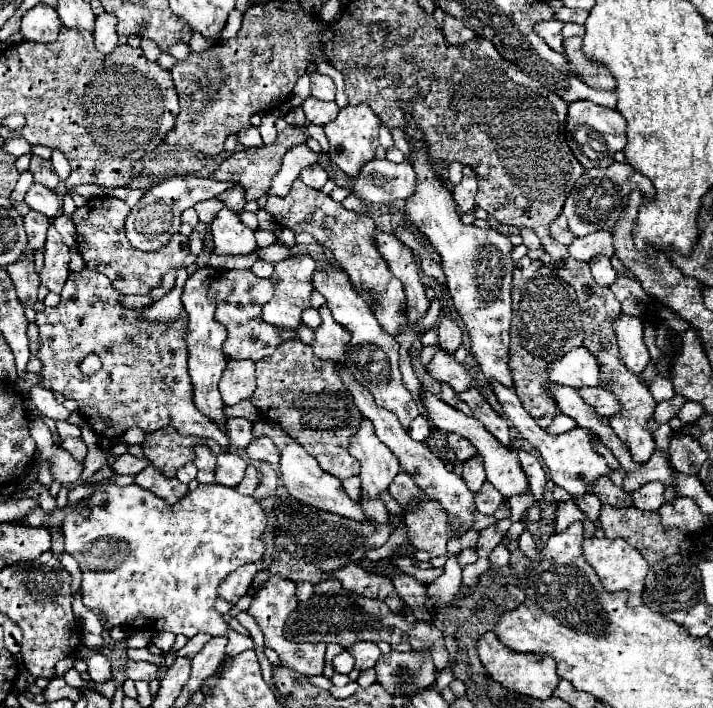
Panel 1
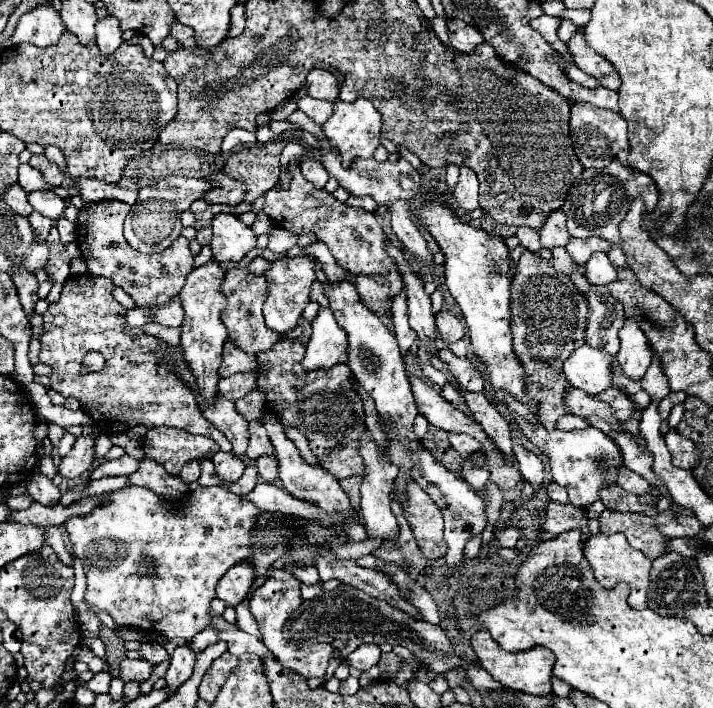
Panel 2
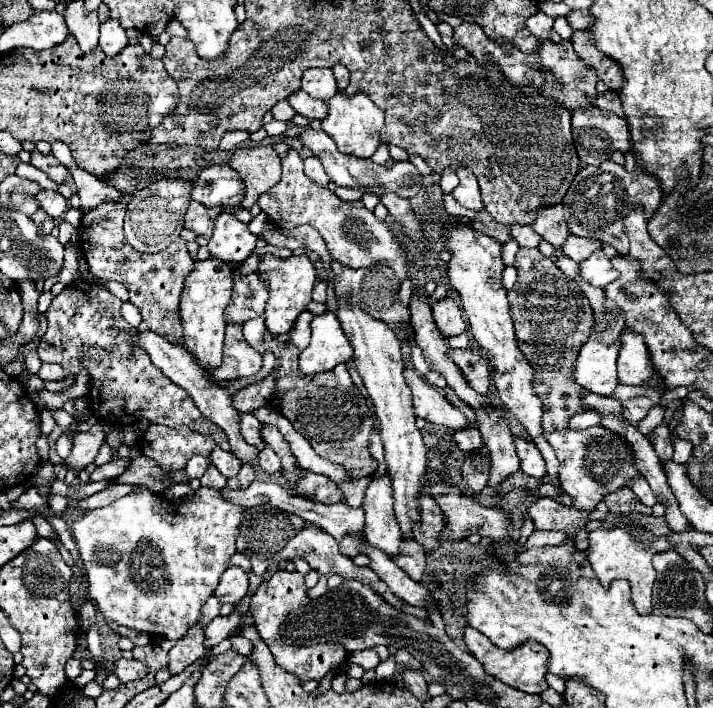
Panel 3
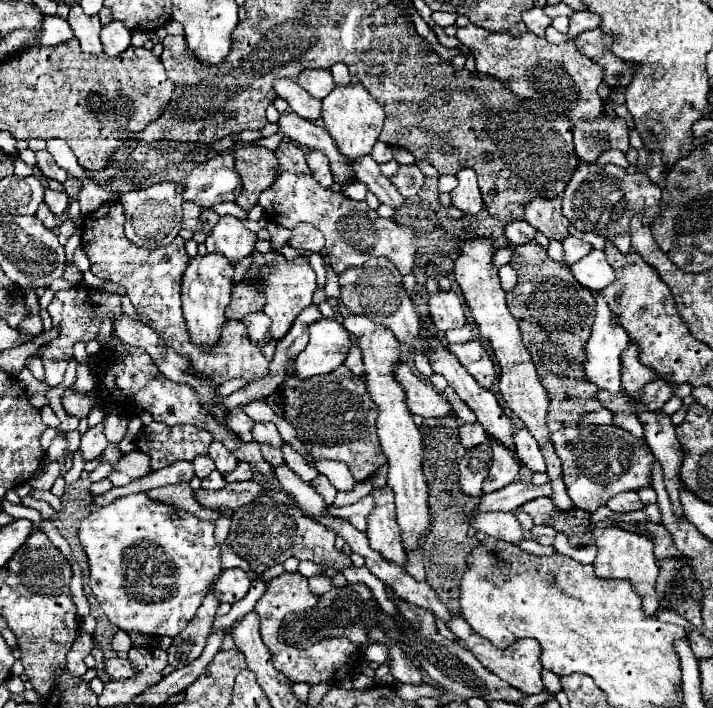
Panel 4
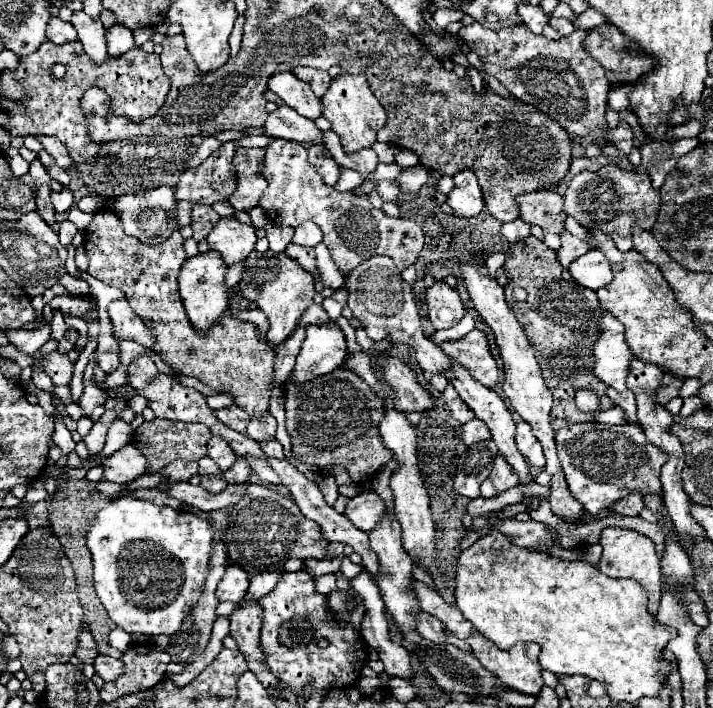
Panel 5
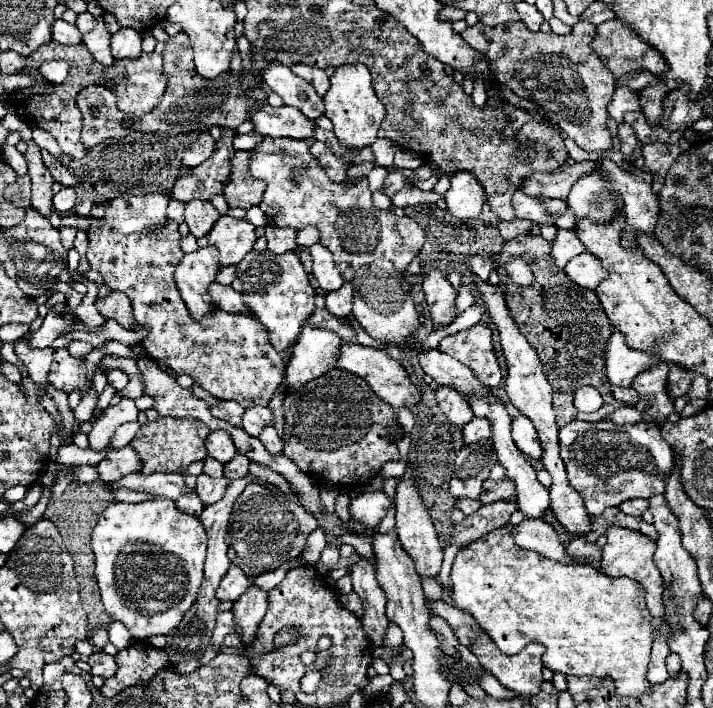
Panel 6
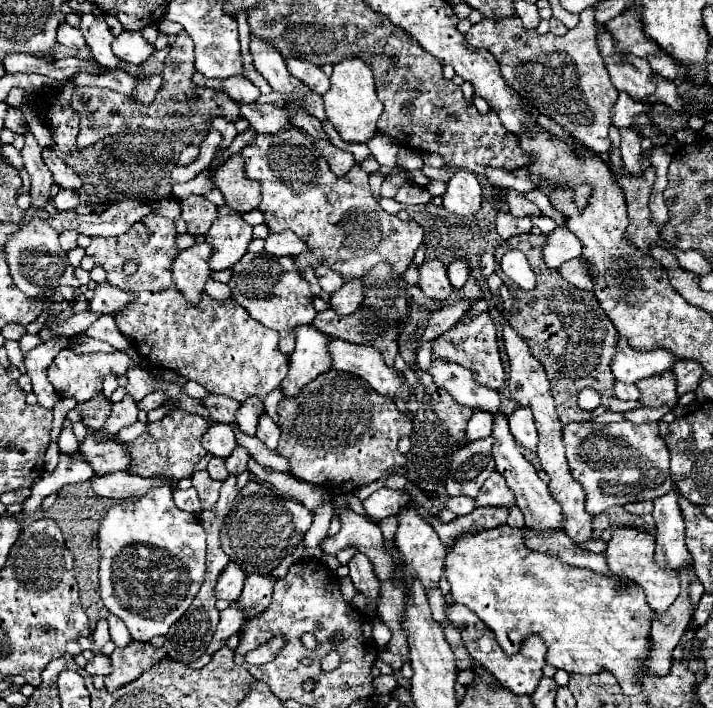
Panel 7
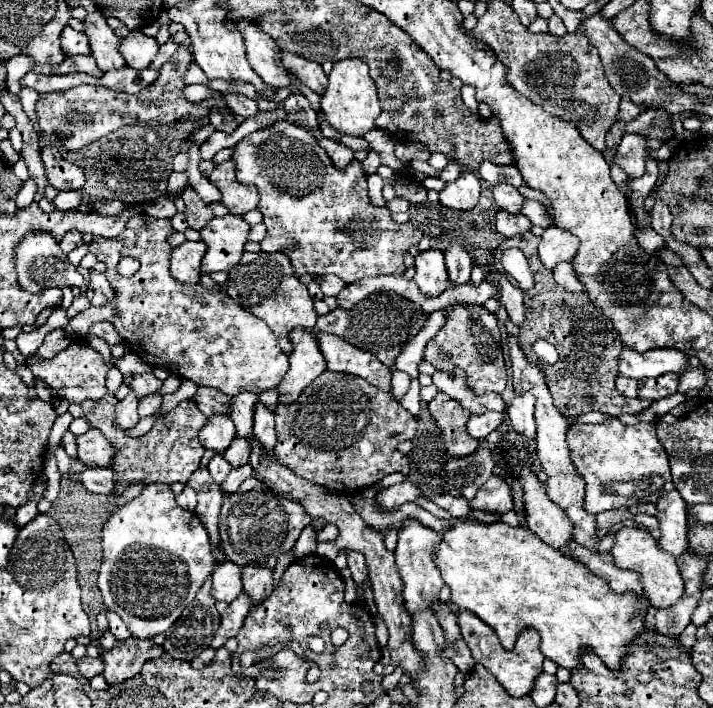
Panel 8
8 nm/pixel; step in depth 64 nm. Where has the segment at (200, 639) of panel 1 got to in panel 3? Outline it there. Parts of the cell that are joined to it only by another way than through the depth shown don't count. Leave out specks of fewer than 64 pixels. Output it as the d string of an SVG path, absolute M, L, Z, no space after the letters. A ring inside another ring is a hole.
M234 606L234 612L232 612L230 616L216 616L216 618L208 624L208 628L204 630L204 634L206 634L204 646L206 646L206 648L208 648L208 646L216 646L216 644L220 644L224 638L228 638L230 634L234 634L234 632L240 628L240 620L242 620L242 616L240 616L240 612L238 612L236 606Z

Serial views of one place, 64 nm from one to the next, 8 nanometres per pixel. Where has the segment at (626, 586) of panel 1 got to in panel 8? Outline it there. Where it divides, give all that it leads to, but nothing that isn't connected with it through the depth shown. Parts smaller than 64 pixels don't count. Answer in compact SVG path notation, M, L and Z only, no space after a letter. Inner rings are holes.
M622 526L616 532L616 542L614 542L610 554L614 556L616 566L620 566L624 570L640 572L640 578L644 582L644 590L646 590L646 594L648 594L654 608L672 606L672 604L678 602L678 598L682 598L682 594L684 594L684 578L680 574L676 558L672 558L672 554L660 550L658 542L652 538L650 532L638 530L634 526Z

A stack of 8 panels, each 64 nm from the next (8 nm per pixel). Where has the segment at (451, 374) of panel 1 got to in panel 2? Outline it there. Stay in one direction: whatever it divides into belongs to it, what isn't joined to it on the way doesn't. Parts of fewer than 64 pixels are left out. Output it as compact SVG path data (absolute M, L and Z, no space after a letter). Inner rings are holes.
M442 348L440 350L440 358L444 362L448 362L448 366L450 366L452 374L456 376L458 386L462 390L468 390L468 392L484 392L484 374L482 374L480 362L476 362L472 358L456 356L448 348Z

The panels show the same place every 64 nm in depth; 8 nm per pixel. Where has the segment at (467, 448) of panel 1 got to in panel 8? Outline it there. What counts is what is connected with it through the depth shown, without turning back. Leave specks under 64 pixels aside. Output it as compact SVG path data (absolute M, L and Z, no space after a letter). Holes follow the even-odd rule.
M484 412L480 416L470 416L468 420L468 434L472 438L486 438L492 430L496 430L496 426L504 420L504 412Z

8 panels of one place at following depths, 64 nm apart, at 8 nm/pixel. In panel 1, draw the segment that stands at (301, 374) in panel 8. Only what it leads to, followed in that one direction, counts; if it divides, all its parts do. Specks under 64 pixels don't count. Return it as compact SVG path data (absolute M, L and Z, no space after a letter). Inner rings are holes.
M320 306L318 312L322 316L322 324L314 330L314 342L312 342L314 356L320 360L344 362L346 346L350 342L350 332L338 322L334 322L328 306Z

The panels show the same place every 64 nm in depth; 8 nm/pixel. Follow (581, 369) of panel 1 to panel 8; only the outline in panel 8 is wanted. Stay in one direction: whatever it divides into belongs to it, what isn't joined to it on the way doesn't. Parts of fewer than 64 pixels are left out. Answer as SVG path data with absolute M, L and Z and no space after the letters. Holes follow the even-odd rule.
M624 348L620 354L620 376L628 376L628 378L656 378L668 372L676 372L682 374L688 370L690 362L688 362L688 354L684 354L684 350L672 350L672 348L656 348L656 350L648 350L644 354L638 354L634 350Z

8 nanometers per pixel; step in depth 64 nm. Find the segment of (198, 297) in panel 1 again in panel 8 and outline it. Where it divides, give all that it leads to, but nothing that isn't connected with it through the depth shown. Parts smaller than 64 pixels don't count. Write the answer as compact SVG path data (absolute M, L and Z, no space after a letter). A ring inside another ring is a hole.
M184 242L176 248L172 248L170 252L170 268L172 268L172 276L178 282L186 282L186 284L198 284L198 278L202 274L200 270L200 260L204 258L206 252L206 244L204 242Z

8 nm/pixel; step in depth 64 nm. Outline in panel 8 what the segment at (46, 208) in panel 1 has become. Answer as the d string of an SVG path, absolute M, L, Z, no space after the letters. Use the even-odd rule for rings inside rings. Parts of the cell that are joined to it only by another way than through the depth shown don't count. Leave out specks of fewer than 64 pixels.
M72 190L72 192L58 192L58 196L54 198L54 206L58 210L76 210L82 204L82 194L80 190Z

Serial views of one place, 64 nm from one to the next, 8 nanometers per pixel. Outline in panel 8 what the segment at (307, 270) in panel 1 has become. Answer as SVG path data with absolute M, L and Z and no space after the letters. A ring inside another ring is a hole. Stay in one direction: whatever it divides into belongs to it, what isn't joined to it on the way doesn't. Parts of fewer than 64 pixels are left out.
M244 252L242 260L228 272L226 292L232 296L244 310L254 314L256 318L262 318L270 330L278 338L278 346L284 354L292 350L292 344L288 340L288 334L302 326L304 330L312 332L316 326L316 312L312 306L312 298L306 290L306 286L292 274L292 266L288 256L276 252Z

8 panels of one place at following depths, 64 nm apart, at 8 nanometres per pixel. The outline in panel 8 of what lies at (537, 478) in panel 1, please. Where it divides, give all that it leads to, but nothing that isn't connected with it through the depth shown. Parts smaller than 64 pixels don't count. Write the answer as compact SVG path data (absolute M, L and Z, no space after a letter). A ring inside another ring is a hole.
M516 394L512 404L508 406L508 420L510 426L522 434L524 438L532 440L536 434L536 424L534 424L534 398L532 394Z

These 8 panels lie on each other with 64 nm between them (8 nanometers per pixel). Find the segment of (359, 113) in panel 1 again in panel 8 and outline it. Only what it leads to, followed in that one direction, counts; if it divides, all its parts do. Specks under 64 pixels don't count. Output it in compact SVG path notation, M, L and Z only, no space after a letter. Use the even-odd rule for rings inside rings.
M348 58L348 60L336 62L332 72L328 74L328 88L322 94L320 106L330 126L334 126L342 134L364 136L368 130L372 130L374 120L382 110L380 110L374 80L368 74L368 66L360 58Z

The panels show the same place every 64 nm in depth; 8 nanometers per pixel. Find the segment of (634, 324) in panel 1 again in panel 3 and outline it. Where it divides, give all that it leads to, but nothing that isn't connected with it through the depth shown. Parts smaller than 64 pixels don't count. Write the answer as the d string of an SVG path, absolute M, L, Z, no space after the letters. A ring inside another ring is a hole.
M628 328L622 332L622 350L618 356L618 378L622 384L644 384L652 378L654 368L648 362L644 338Z

